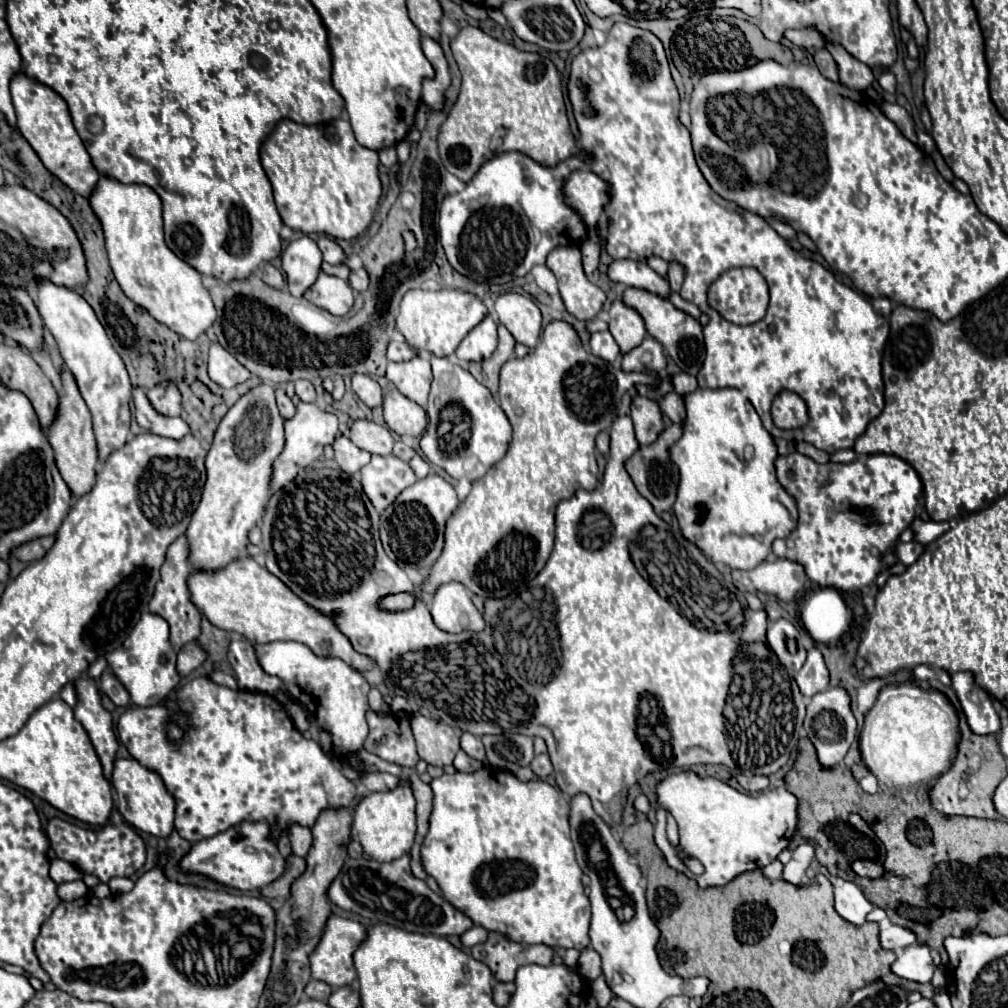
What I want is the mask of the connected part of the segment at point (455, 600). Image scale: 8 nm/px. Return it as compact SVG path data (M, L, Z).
M459 582L441 584L431 602L431 616L445 632L479 632L485 628L481 612L471 602L467 590Z

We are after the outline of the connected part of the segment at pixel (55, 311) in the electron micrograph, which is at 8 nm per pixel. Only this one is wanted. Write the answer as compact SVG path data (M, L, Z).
M33 278L31 286L37 292L37 306L45 320L45 326L55 338L61 356L69 372L75 376L77 388L91 412L93 430L99 444L99 456L107 458L113 450L121 448L127 442L129 434L131 382L125 364L115 352L111 340L107 338L107 332L99 322L95 310L79 292L67 286L57 286L47 278Z

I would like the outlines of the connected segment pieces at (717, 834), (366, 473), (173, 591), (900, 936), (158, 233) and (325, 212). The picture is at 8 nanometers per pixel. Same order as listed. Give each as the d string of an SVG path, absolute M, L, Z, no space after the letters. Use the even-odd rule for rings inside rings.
M683 770L679 774L663 778L657 784L655 792L655 844L659 846L671 868L683 872L701 888L723 886L747 870L767 866L779 856L781 850L787 848L797 826L797 798L783 786L749 796L717 778L699 778L691 770ZM665 814L671 814L675 818L683 850L705 866L705 872L701 876L689 872L675 856L675 850L665 836Z
M375 454L371 462L361 468L363 490L379 514L395 500L395 496L399 496L403 488L411 486L415 480L417 478L409 464L395 456Z
M179 536L167 550L167 560L161 566L161 580L155 586L155 594L149 602L149 610L163 616L171 624L171 644L175 644L175 650L179 650L183 644L197 640L201 634L201 614L199 610L191 604L189 600L189 590L187 590L187 576L191 572L191 562L189 562L189 544L185 536Z
M883 920L879 924L879 940L881 940L881 946L885 950L901 950L901 948L907 948L907 946L913 946L915 944L915 934L901 928L901 926L895 926L891 924L889 920Z
M101 176L89 202L103 224L109 262L123 294L185 340L197 340L211 328L217 316L211 296L201 284L201 274L179 260L163 242L161 198L147 186L121 184Z
M337 118L315 126L303 126L293 120L281 120L273 130L273 134L267 138L267 142L263 144L260 158L267 178L273 184L275 204L285 226L303 234L325 232L331 238L353 240L361 232L365 232L367 226L371 224L383 192L377 168L379 156L375 150L363 148L355 140L351 124L347 120Z

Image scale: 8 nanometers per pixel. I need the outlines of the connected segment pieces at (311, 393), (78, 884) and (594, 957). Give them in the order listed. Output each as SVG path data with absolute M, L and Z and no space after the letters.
M297 380L295 382L295 392L299 396L301 402L307 402L307 404L313 404L317 402L317 394L315 394L315 388L309 380Z
M75 880L73 884L61 884L59 886L59 898L61 900L77 900L81 896L85 896L89 892L89 888L85 886L83 880Z
M585 948L581 952L581 956L579 956L577 972L581 974L583 980L593 982L601 974L601 958L599 958L599 954L595 950L591 950L591 948Z

